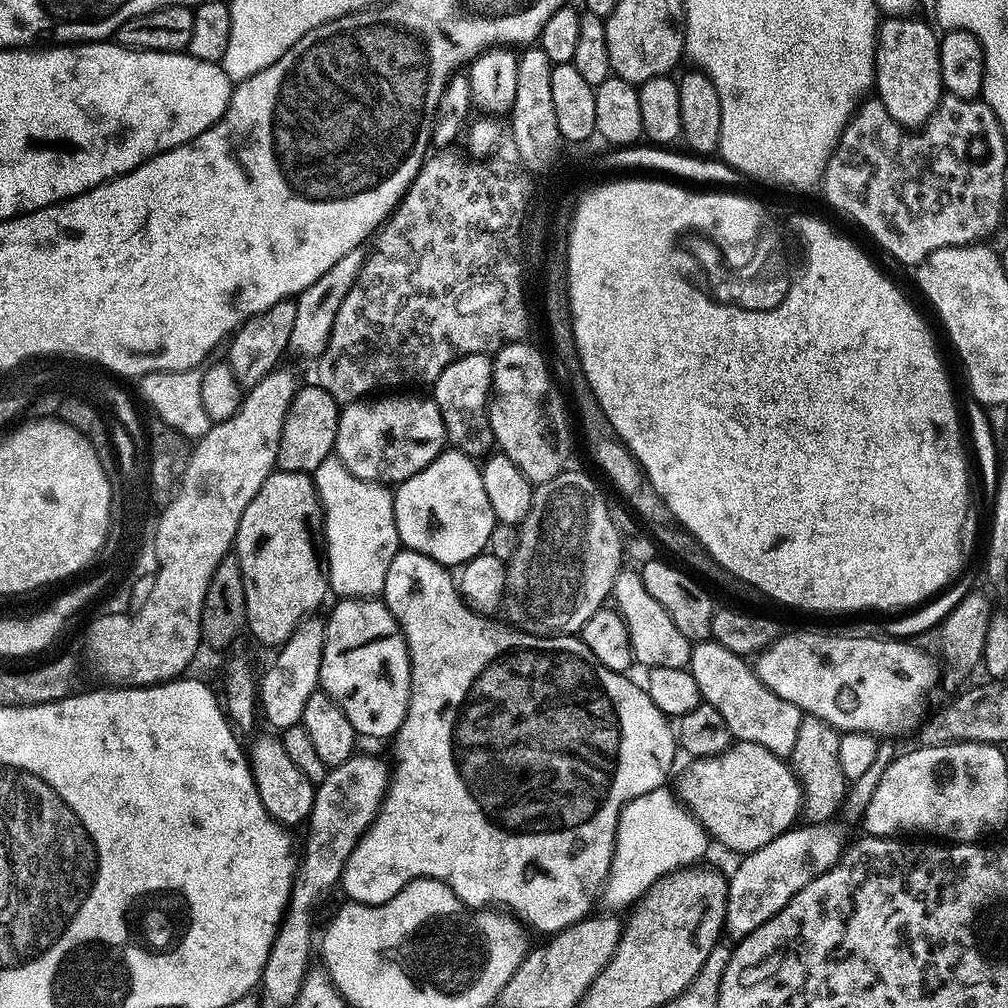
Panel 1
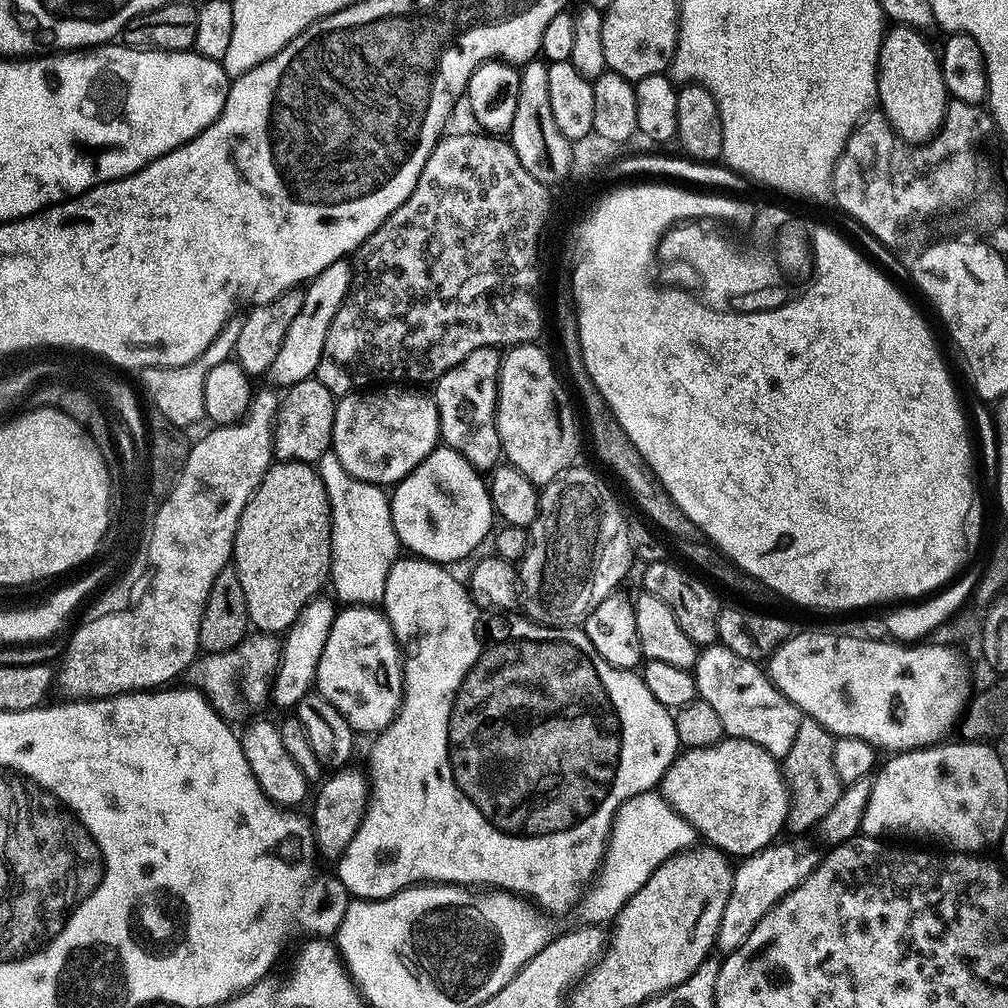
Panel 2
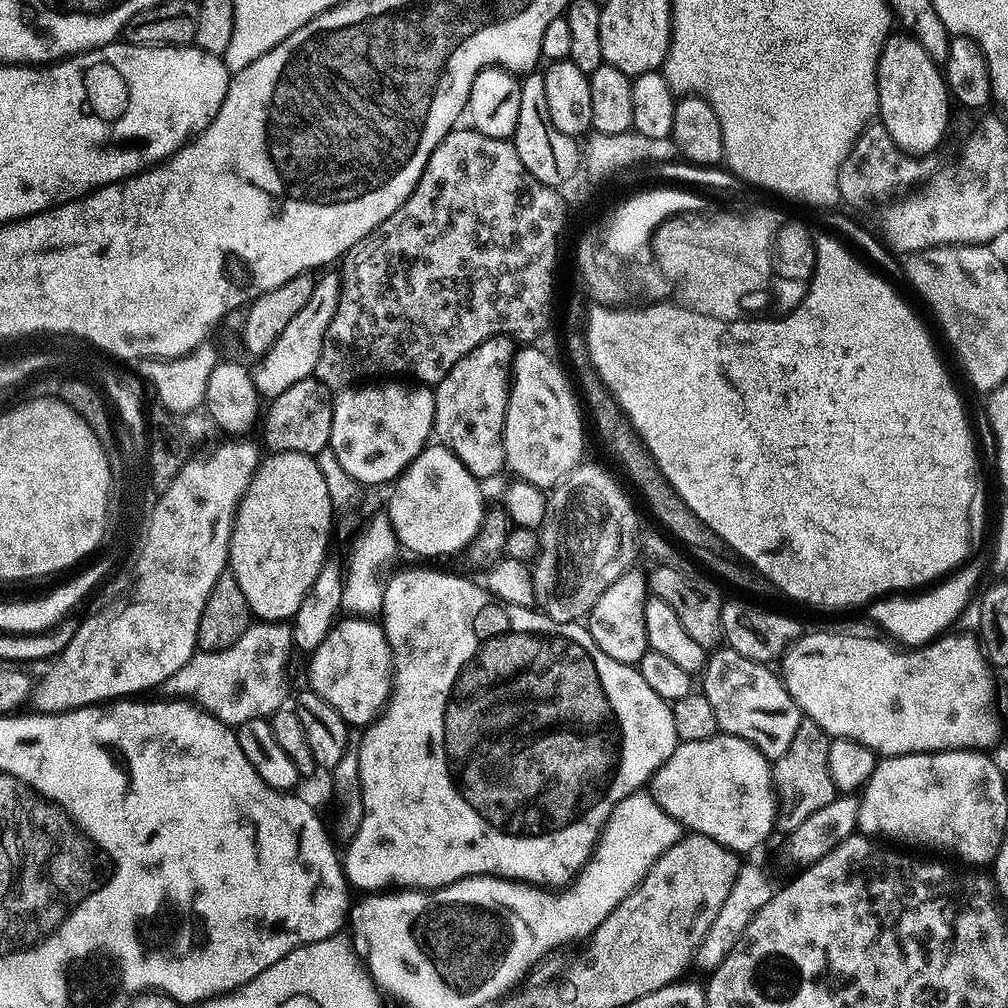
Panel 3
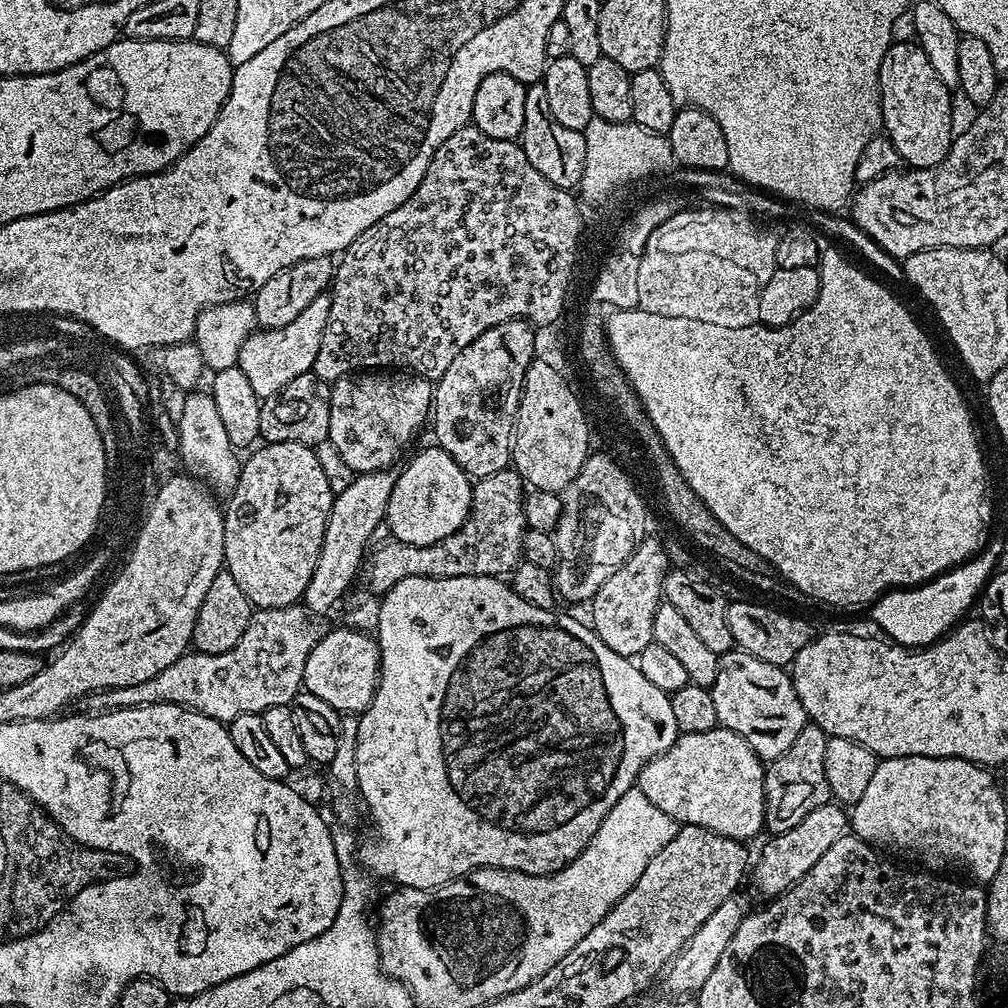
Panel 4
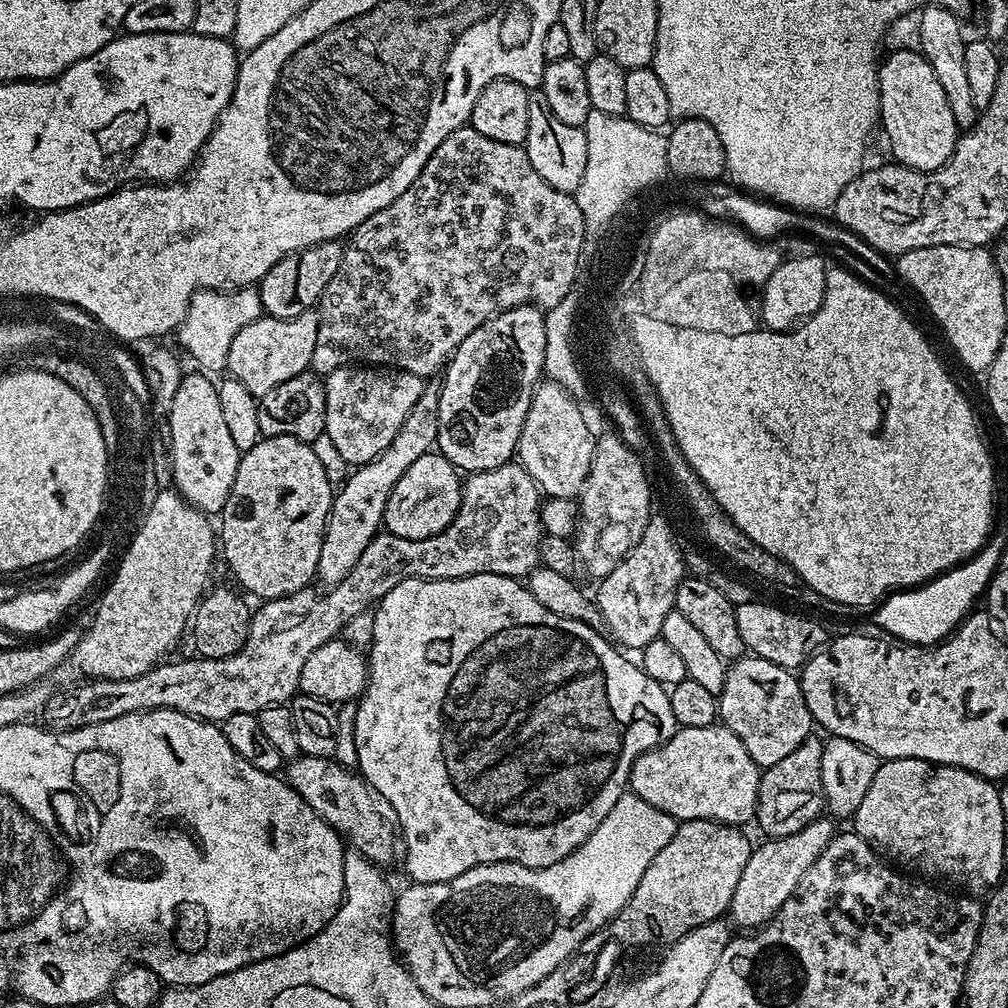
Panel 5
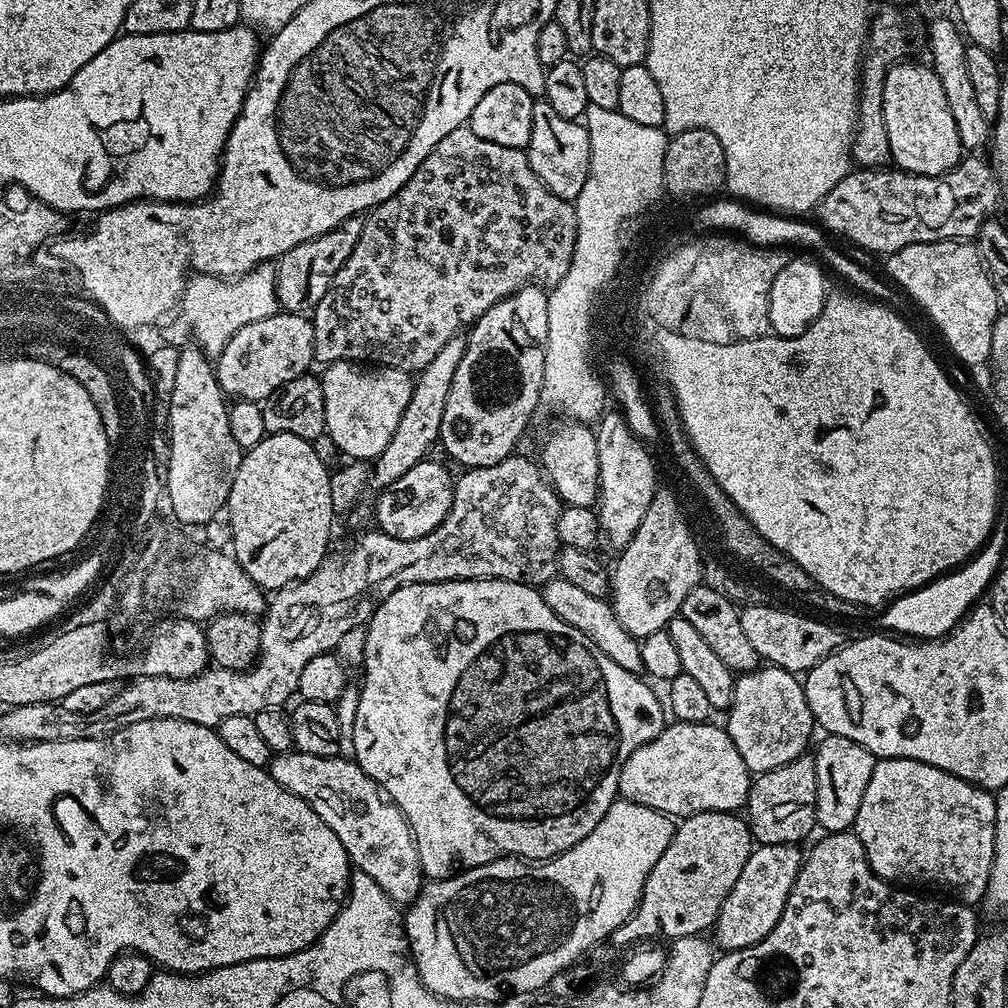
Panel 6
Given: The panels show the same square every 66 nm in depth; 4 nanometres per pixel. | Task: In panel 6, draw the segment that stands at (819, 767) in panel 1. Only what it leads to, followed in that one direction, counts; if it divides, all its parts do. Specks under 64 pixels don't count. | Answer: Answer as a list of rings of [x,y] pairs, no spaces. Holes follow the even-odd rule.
[[[805,754],[778,766],[769,772],[759,773],[753,779],[748,792],[746,819],[752,829],[752,839],[761,844],[795,844],[811,834],[816,823],[816,795],[818,794],[818,774],[815,755]]]

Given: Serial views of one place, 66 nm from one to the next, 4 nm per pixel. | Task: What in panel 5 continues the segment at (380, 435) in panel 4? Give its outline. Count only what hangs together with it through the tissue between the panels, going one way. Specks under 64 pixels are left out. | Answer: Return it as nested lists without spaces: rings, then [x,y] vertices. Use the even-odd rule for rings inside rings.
[[[349,366],[329,372],[324,380],[327,404],[325,433],[330,438],[330,442],[334,442],[334,446],[338,446],[338,454],[342,454],[342,458],[349,466],[369,464],[394,442],[394,438],[402,430],[406,418],[414,410],[418,400],[422,398],[425,387],[425,377],[401,372],[398,368],[387,366]]]

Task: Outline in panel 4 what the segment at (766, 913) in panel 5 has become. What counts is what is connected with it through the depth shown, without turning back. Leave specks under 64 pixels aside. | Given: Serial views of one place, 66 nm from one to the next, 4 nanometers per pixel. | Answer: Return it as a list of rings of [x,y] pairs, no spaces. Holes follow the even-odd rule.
[[[829,802],[812,810],[793,830],[771,835],[752,868],[757,892],[766,900],[776,899],[787,892],[809,872],[810,867],[814,866],[830,847],[834,846],[835,842],[838,842],[838,838],[845,835],[849,824],[847,811],[839,803]]]

